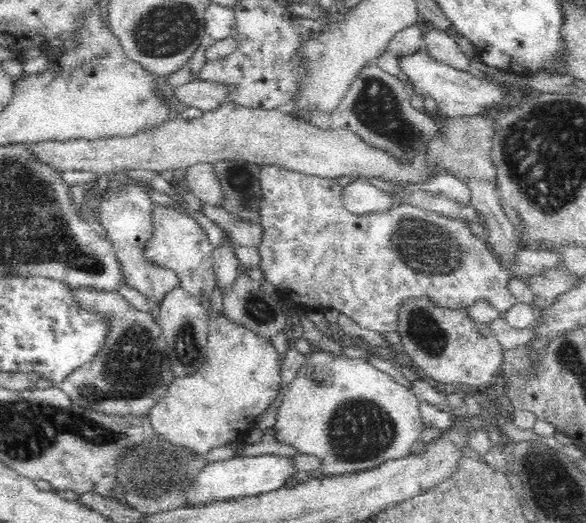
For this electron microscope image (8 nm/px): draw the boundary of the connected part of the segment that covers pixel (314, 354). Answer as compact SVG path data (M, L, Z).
M313 349L294 381L285 385L282 392L282 404L274 424L276 439L294 446L299 453L320 458L320 469L326 474L370 470L383 462L407 457L425 428L420 401L410 389L367 361L349 359L343 353L337 357L330 351Z

